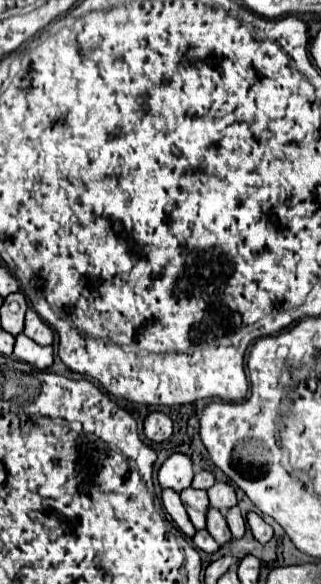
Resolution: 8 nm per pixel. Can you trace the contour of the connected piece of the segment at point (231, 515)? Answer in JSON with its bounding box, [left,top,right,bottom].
[225,506,245,538]

